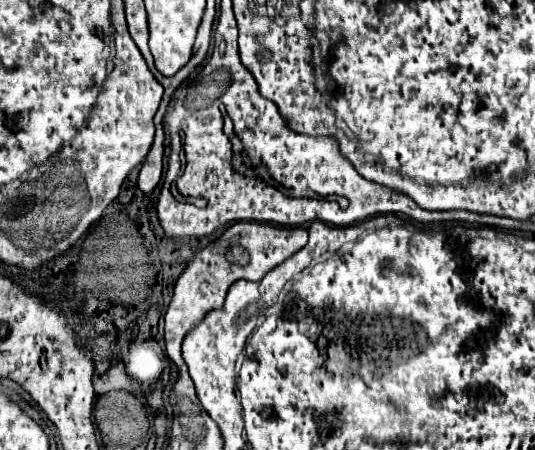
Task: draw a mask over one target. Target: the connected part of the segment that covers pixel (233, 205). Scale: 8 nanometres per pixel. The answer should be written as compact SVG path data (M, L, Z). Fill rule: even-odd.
M234 67L228 69L232 73L232 83L228 91L222 95L226 113L234 121L236 135L244 143L244 151L258 165L266 165L270 177L286 187L276 189L262 179L245 177L234 171L232 167L232 143L222 127L222 113L218 109L220 101L200 109L188 111L182 119L184 131L184 153L186 153L186 169L184 175L178 177L180 160L175 150L182 149L179 135L167 132L172 144L172 153L168 161L168 172L161 187L160 197L156 203L158 221L168 239L180 237L204 237L214 231L236 223L236 221L258 221L258 223L274 223L284 227L298 227L312 221L332 223L332 225L352 225L356 221L364 221L378 213L404 213L420 223L438 223L438 221L466 221L472 225L488 225L506 229L504 217L478 215L468 211L426 211L416 205L408 195L390 191L384 185L366 181L356 173L352 163L340 153L338 139L328 137L312 137L304 133L296 133L288 127L286 119L280 115L278 107L264 99L258 91L258 83L248 69ZM228 165L228 169L226 169ZM176 181L180 195L184 197L202 197L208 201L206 207L196 207L192 203L182 203L172 195L170 187ZM206 193L206 195L204 195ZM204 227L204 229L202 229Z

